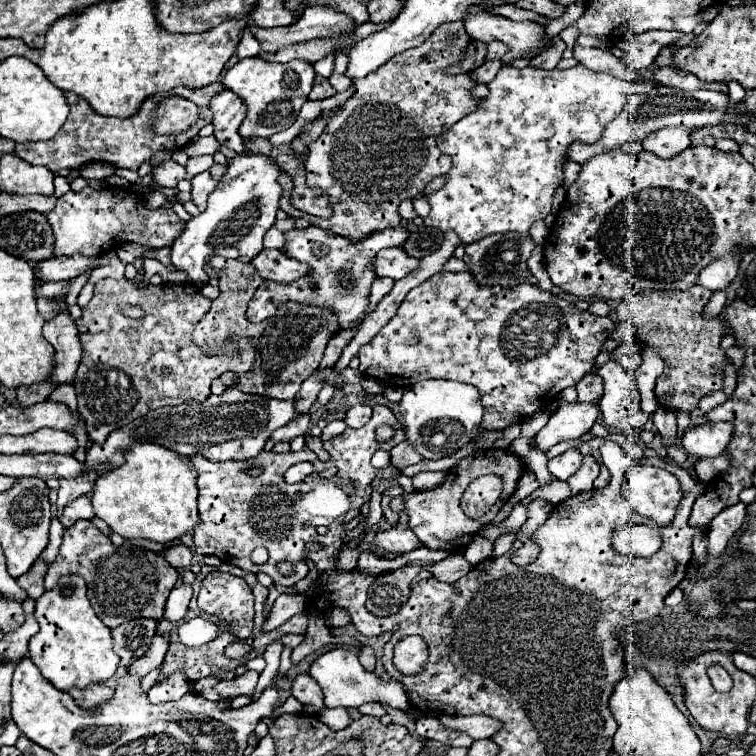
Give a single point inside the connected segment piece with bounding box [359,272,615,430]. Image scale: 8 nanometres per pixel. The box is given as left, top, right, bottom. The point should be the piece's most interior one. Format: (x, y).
(519, 346)

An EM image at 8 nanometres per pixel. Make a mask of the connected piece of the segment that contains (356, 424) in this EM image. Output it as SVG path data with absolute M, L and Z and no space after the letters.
M355 404L349 408L345 422L349 428L361 428L369 422L369 418L371 418L371 406L369 404Z

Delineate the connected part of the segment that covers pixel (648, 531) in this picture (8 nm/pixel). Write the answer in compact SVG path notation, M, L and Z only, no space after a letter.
M627 524L613 532L613 548L625 556L651 556L659 546L659 532L649 526Z

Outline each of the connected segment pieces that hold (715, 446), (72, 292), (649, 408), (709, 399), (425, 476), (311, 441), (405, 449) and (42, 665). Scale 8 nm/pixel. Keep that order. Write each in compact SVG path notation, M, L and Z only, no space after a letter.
M707 422L701 426L691 426L685 430L681 436L681 446L697 456L697 458L709 458L709 456L719 456L733 434L733 424L731 422Z
M87 270L87 272L79 274L77 278L69 280L69 294L67 294L67 304L69 304L69 306L71 306L71 304L75 304L77 296L79 296L79 290L81 290L81 288L87 284L87 278L89 278L89 274L91 274L91 270Z
M643 348L640 352L642 362L640 366L631 371L637 382L638 390L641 392L641 408L649 414L653 414L659 408L659 402L655 398L654 387L657 376L660 376L664 369L664 362L659 358L657 352Z
M722 391L711 392L709 396L703 396L699 402L699 410L701 412L709 412L711 408L715 408L727 400L728 396Z
M423 472L413 476L413 488L415 490L427 490L433 486L439 486L445 480L445 472Z
M307 436L307 446L323 460L323 462L329 462L329 454L325 452L325 448L323 448L323 442L319 440L319 438L313 438L313 436Z
M405 440L405 442L401 442L401 444L397 444L397 446L393 446L391 448L391 464L395 466L395 468L399 468L399 470L403 470L405 466L409 466L409 464L417 464L419 460L423 460L413 448L411 448L411 444Z
M65 576L51 592L45 592L35 604L35 618L39 632L29 640L29 656L41 674L63 692L71 688L87 688L91 682L109 680L117 672L119 656L113 652L111 630L93 612L85 580L79 576Z

